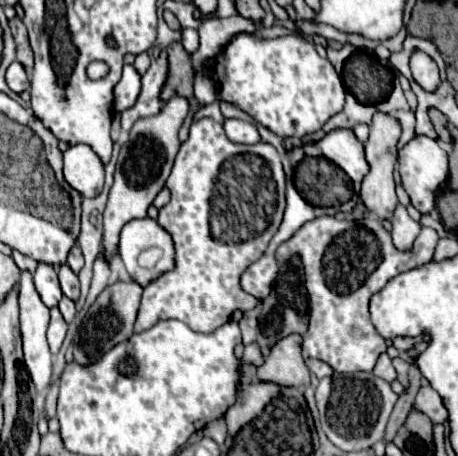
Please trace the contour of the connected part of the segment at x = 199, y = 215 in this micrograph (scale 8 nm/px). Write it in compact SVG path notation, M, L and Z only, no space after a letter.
M202 118L192 122L190 138L178 150L174 168L166 180L166 188L170 190L172 198L164 208L160 208L158 224L174 240L174 248L176 248L174 268L164 272L164 276L158 276L156 280L152 280L152 284L144 288L134 332L136 334L144 332L152 328L156 322L168 318L182 320L194 332L214 332L216 328L220 328L230 320L234 310L246 312L254 308L254 296L248 296L240 288L240 276L244 274L244 268L254 264L264 254L270 238L276 234L282 222L282 214L286 206L286 176L282 170L282 160L272 144L264 144L264 142L254 146L234 144L226 138L222 124L214 122L212 118Z

